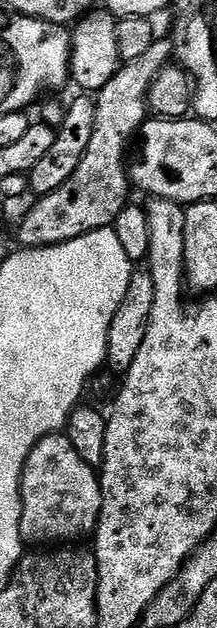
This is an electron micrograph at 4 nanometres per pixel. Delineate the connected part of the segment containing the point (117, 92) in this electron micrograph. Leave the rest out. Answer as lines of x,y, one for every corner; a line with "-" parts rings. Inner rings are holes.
155,40
140,56
140,60
132,60
117,69
111,79
104,84
102,90
97,91
94,107
96,108
96,128
92,128
92,140
88,140
88,148
72,176
56,192
48,192
37,199
38,202
22,218
18,226
18,246
38,250
42,246
55,246
68,240
76,240
76,236
84,236
93,230
105,226
113,227
115,219
128,205
126,197
132,194
132,183
128,173
128,157
126,158
126,145
130,137
141,131
142,123
147,121
148,107
146,93
150,91
150,82
172,58
172,46
169,41

